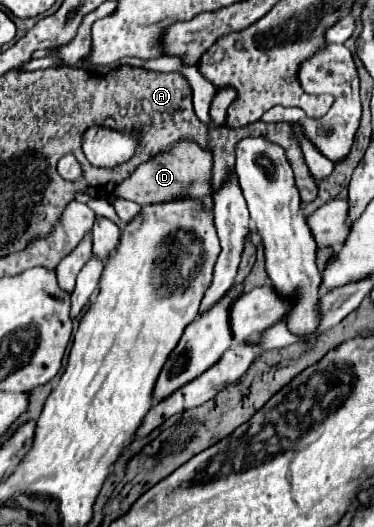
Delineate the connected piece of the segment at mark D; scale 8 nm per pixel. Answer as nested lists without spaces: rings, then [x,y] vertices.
[[[179,139],[179,143],[175,143],[171,149],[139,165],[135,173],[115,189],[115,195],[131,199],[139,205],[161,203],[175,197],[207,197],[207,191],[211,191],[211,159],[213,155],[209,149],[201,149],[195,141]]]

